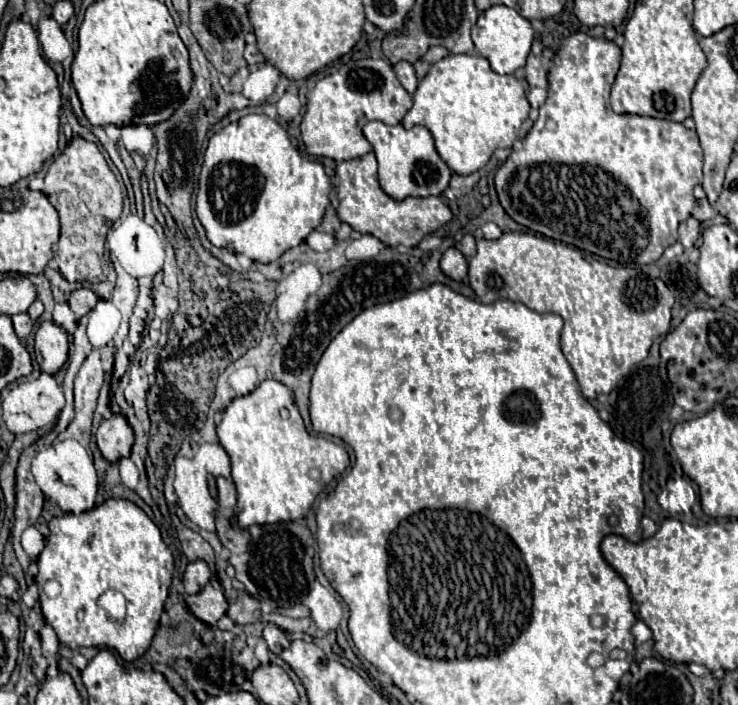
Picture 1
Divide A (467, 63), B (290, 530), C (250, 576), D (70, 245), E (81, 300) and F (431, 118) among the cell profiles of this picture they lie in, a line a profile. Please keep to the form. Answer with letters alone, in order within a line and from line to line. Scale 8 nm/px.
A F
B C
D
E

